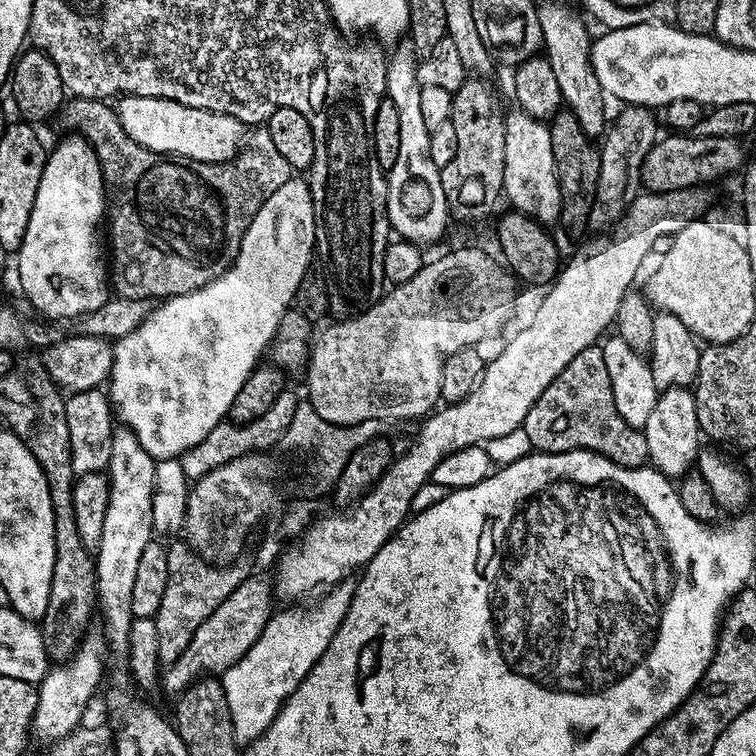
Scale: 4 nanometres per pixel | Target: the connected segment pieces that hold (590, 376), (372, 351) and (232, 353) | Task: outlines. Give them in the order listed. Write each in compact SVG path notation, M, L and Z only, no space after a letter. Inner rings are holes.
M592 347L580 348L558 370L558 374L554 374L550 386L542 390L542 398L538 398L534 406L530 406L523 428L537 453L582 452L586 456L595 456L611 468L619 468L622 472L635 472L643 469L649 463L644 433L630 430L621 422L618 414L614 414L614 402L610 394L610 382L602 366L602 354L599 347Z
M468 244L465 248L456 248L445 251L444 255L435 261L433 268L425 267L415 280L409 281L407 284L397 287L395 291L389 295L384 304L378 306L374 310L364 312L361 316L356 316L353 320L343 321L339 326L332 326L332 329L323 333L320 341L320 353L316 359L316 367L312 369L310 377L311 395L316 397L318 406L322 408L322 414L326 414L326 418L334 418L334 422L342 422L343 424L353 424L354 422L362 422L370 418L410 418L411 416L423 416L431 413L443 401L442 381L444 368L448 359L457 355L457 353L471 348L479 350L487 350L493 348L499 350L507 346L508 342L514 340L514 336L521 328L534 318L535 311L538 310L542 303L542 296L539 296L538 286L536 283L523 276L515 267L510 266L506 262L506 258L500 254L495 247L483 248L480 244Z
M293 166L290 174L287 175L287 181L283 183L270 198L270 202L266 202L266 206L260 212L259 218L254 226L246 243L243 245L242 255L239 257L238 263L235 265L233 274L229 280L221 279L219 282L213 283L207 288L202 288L198 292L186 292L180 294L170 294L169 297L159 298L153 303L150 312L146 313L143 319L136 323L135 327L129 327L125 333L116 333L108 337L111 349L111 357L109 368L100 384L100 393L102 394L102 402L106 406L106 414L116 421L117 427L122 429L132 438L131 443L142 449L148 459L153 462L161 460L180 460L187 457L190 450L194 450L194 446L198 446L198 442L202 442L202 438L206 438L211 432L215 432L218 425L223 421L224 411L226 410L226 402L230 402L230 398L234 394L236 385L242 379L242 371L240 372L240 363L244 360L244 351L248 348L248 332L244 329L244 324L256 328L260 323L271 321L273 317L284 307L285 300L289 299L295 293L298 278L302 278L302 270L306 270L308 259L314 254L314 241L316 238L315 211L317 209L315 189L313 188L315 173L308 166Z

